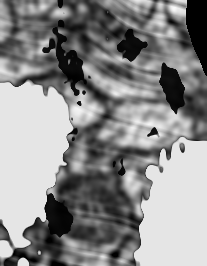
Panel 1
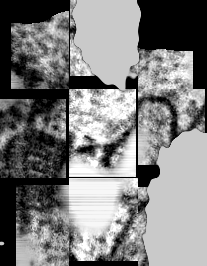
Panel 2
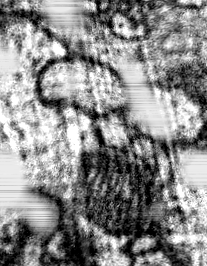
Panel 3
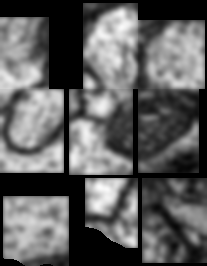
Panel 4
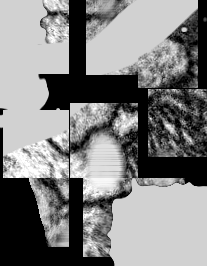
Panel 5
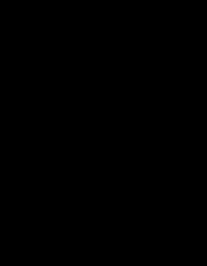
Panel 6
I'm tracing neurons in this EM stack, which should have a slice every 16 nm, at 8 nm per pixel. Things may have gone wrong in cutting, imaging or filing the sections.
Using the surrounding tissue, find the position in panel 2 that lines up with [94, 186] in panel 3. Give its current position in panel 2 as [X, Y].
[38, 150]

